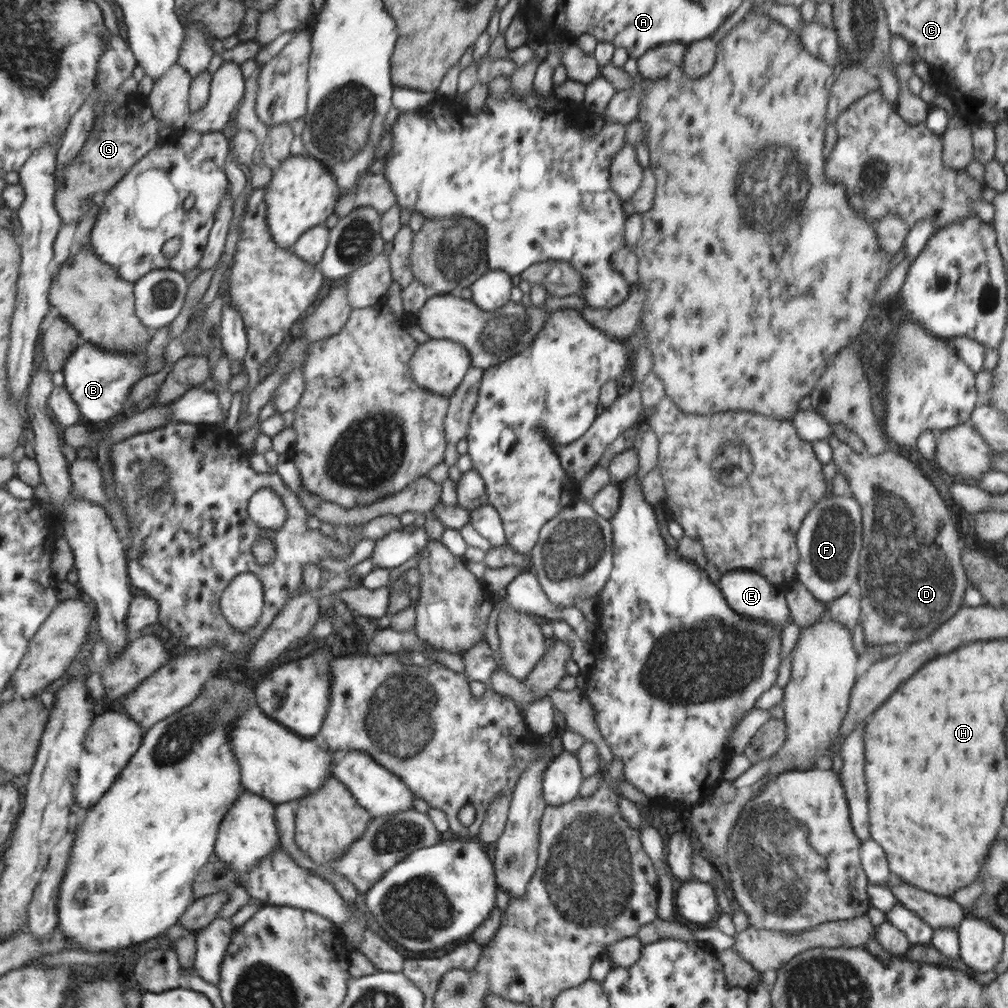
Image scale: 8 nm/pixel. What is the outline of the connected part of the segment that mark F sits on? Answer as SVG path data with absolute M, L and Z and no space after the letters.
M830 494L823 501L817 501L800 522L795 580L823 604L839 599L857 578L857 560L860 560L859 550L863 545L863 514L859 514L859 505L851 494Z

